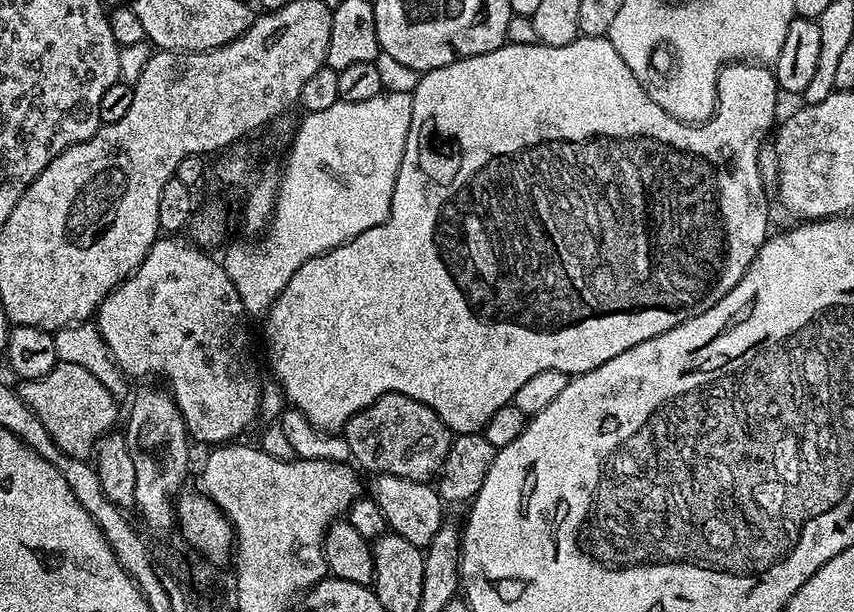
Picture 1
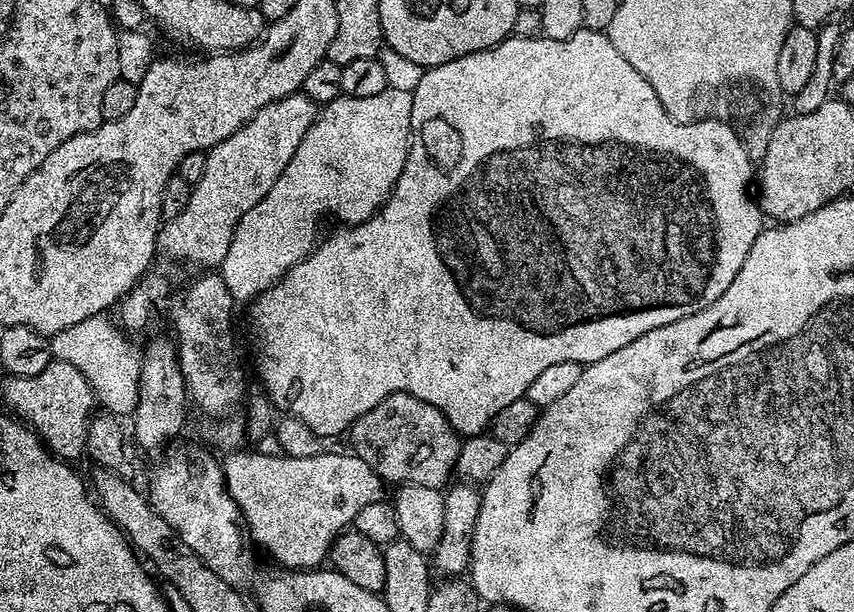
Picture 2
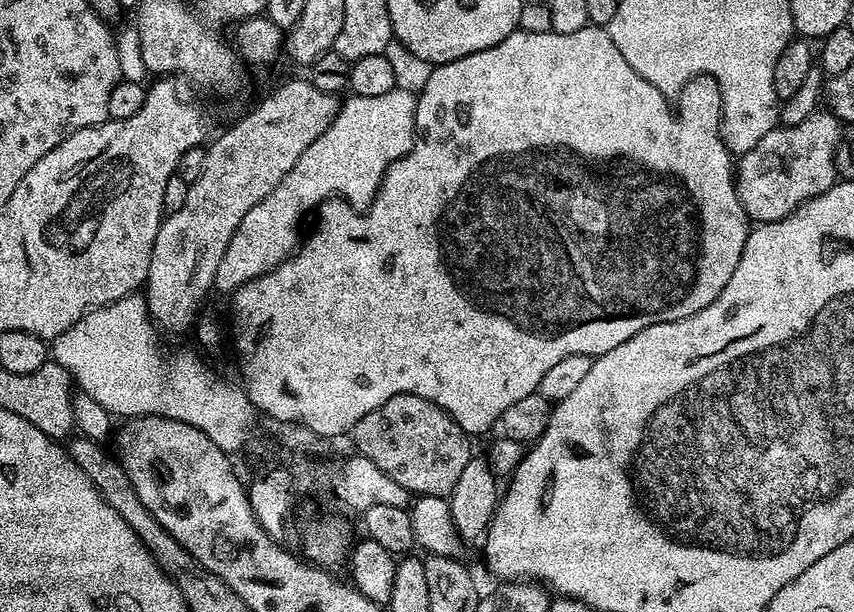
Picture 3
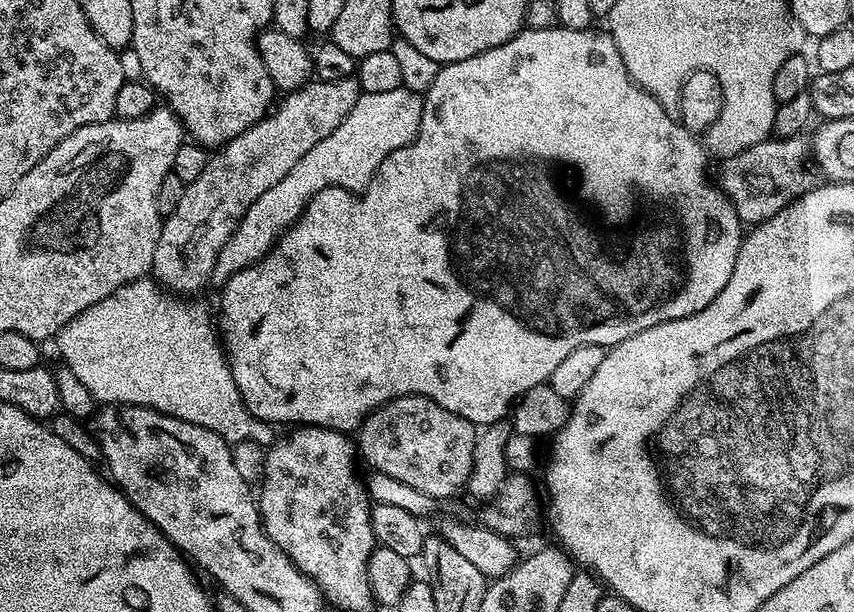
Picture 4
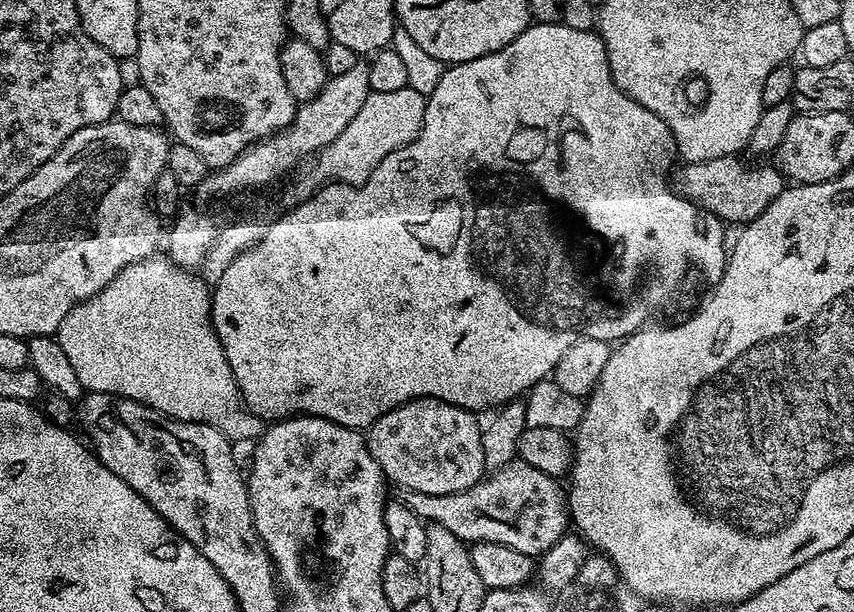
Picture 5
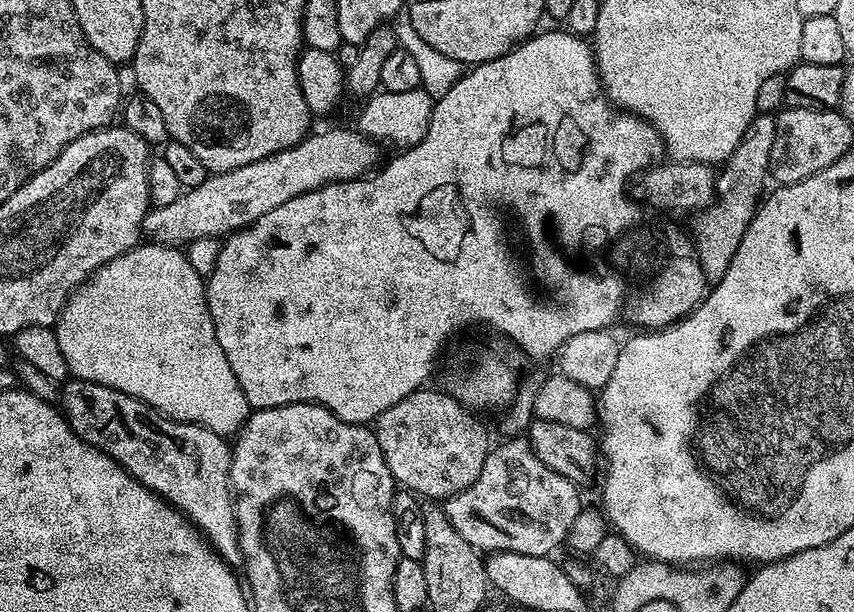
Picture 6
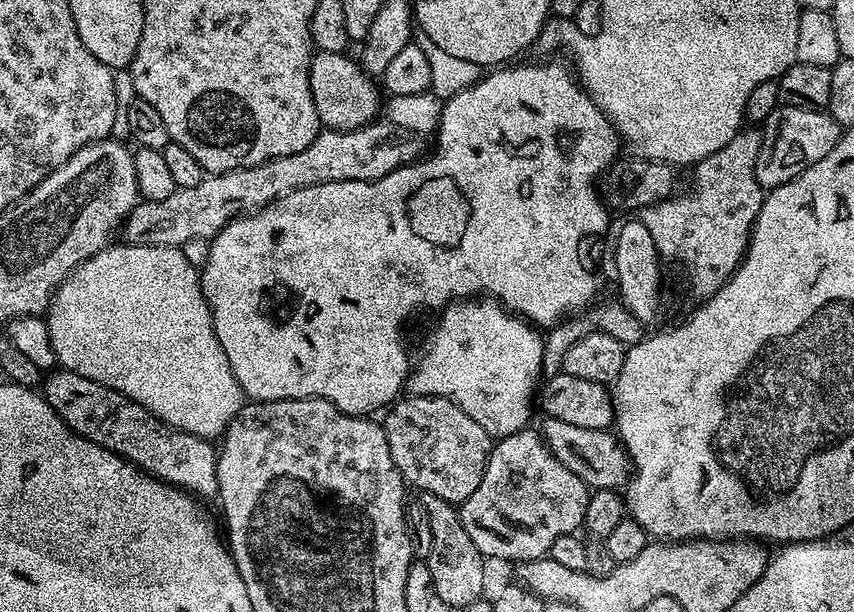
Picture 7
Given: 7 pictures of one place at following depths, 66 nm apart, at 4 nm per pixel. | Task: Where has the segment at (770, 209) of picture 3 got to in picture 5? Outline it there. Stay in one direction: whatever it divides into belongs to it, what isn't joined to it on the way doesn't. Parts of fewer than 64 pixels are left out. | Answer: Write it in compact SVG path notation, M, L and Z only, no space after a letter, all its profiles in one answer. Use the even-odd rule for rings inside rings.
M739 155L710 158L697 164L685 163L674 184L681 196L705 212L713 212L729 225L743 226L758 218L786 187L779 167L768 164L747 164Z

